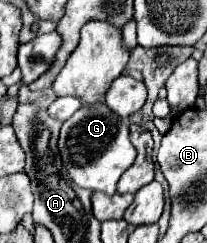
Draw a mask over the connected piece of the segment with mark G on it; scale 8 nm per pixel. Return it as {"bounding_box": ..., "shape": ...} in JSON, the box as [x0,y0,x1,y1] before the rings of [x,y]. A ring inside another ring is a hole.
{"bounding_box":[59,103,137,195],"shape":[[[105,103],[81,107],[81,111],[63,123],[59,135],[59,153],[65,169],[79,187],[101,191],[105,195],[115,193],[119,177],[133,165],[133,159],[137,155],[135,147],[129,141],[129,121],[109,111]]]}

